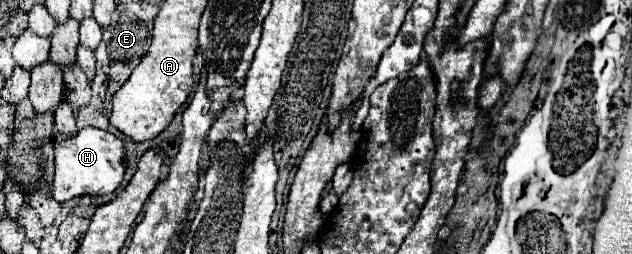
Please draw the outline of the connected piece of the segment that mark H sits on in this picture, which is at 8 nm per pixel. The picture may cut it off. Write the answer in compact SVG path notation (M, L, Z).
M82 128L76 136L60 140L54 144L54 160L56 160L56 172L52 182L52 196L58 202L66 202L74 196L94 194L94 196L106 196L112 194L124 176L124 142L116 138L114 134L100 130L100 128Z

